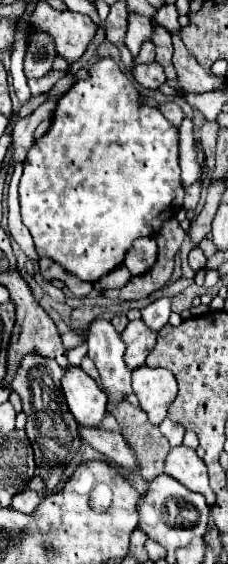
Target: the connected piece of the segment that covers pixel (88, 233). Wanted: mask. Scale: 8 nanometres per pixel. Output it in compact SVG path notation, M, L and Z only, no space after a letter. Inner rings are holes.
M99 59L91 69L89 69L91 77L87 81L79 81L75 83L57 103L57 109L53 113L53 121L49 131L29 149L27 159L25 159L25 167L23 167L23 175L21 175L21 183L19 183L19 199L21 199L21 215L23 215L23 223L29 227L33 241L35 241L35 251L39 257L49 257L55 263L63 265L69 273L77 275L81 281L89 281L95 283L99 277L107 275L109 271L113 271L115 267L119 267L123 263L123 257L127 253L127 249L131 247L131 243L139 237L153 237L157 235L157 231L161 229L163 221L173 217L181 207L183 207L183 185L181 185L181 169L179 169L179 161L177 161L177 145L179 145L179 131L159 113L159 109L143 105L141 93L137 91L137 87L127 79L127 75L117 67L117 63L113 59Z

